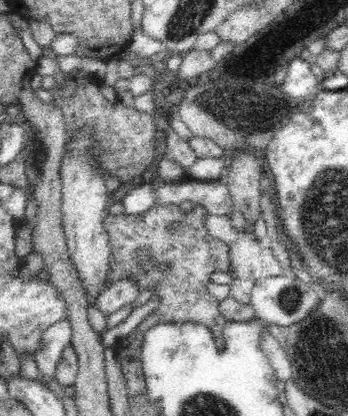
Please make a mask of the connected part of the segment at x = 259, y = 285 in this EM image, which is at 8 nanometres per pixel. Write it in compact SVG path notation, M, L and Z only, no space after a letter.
M286 273L282 276L261 278L254 286L249 296L257 319L263 323L288 327L302 321L319 303L319 291L314 285L302 282L293 275Z

